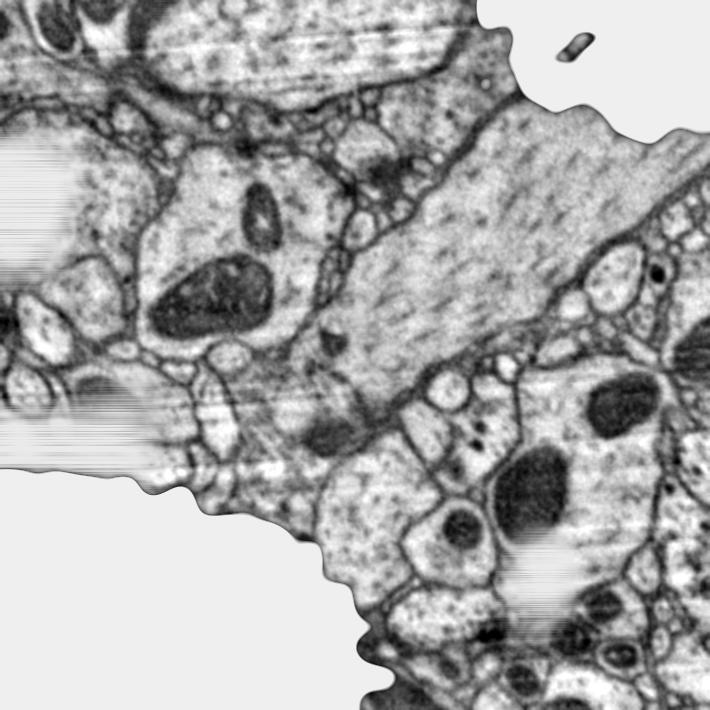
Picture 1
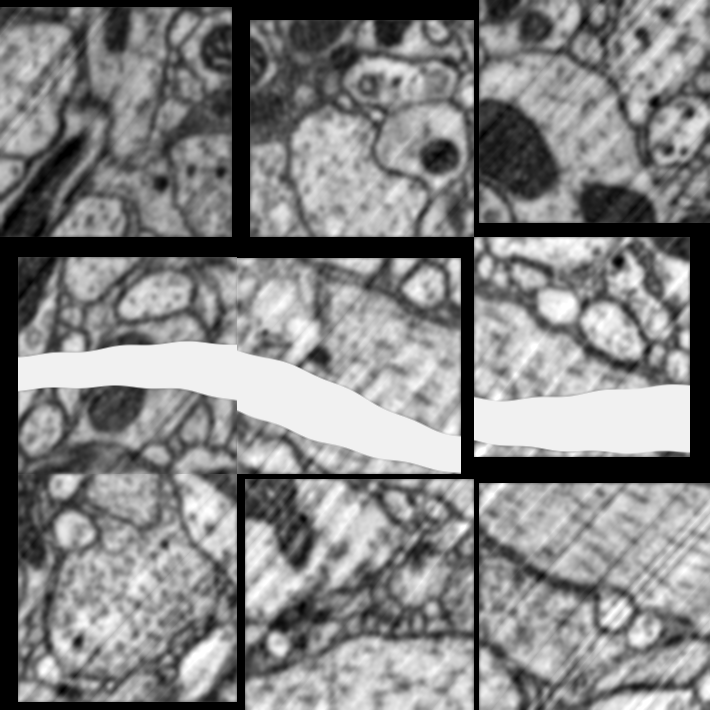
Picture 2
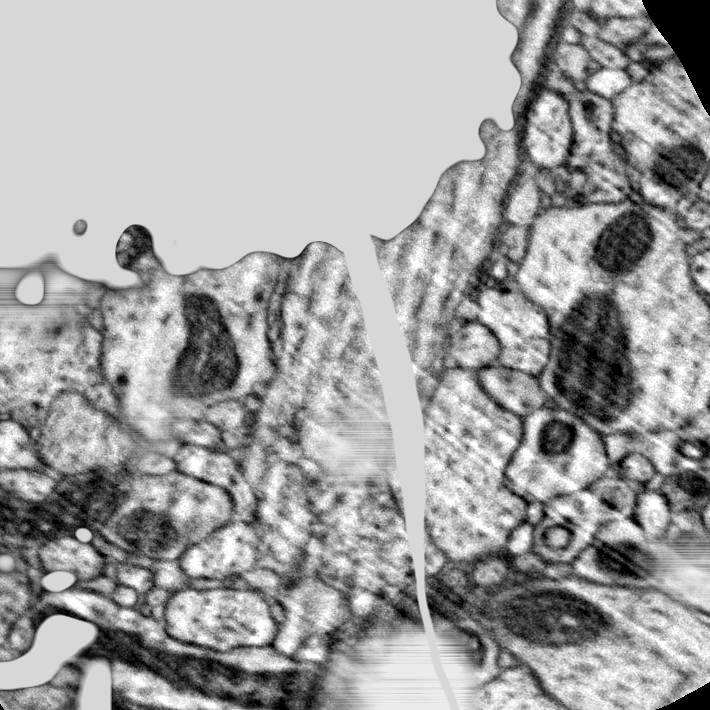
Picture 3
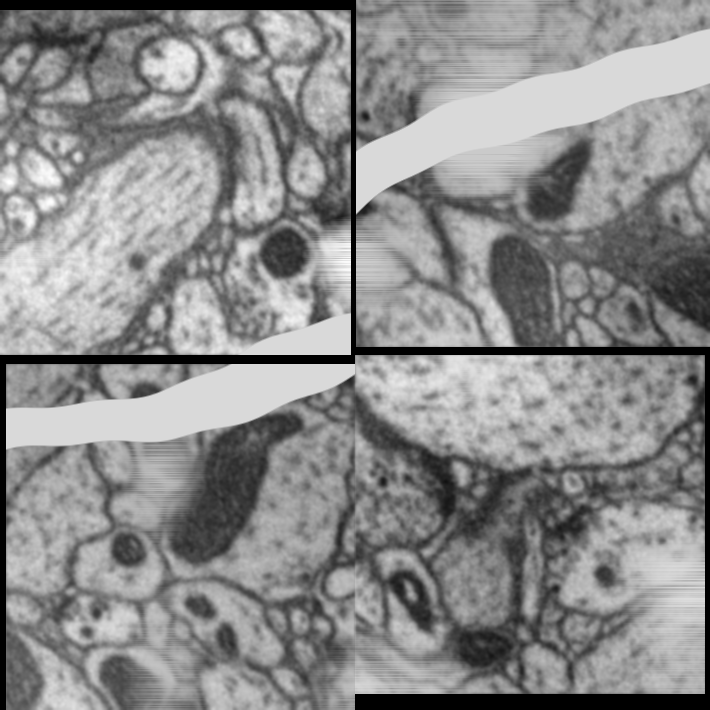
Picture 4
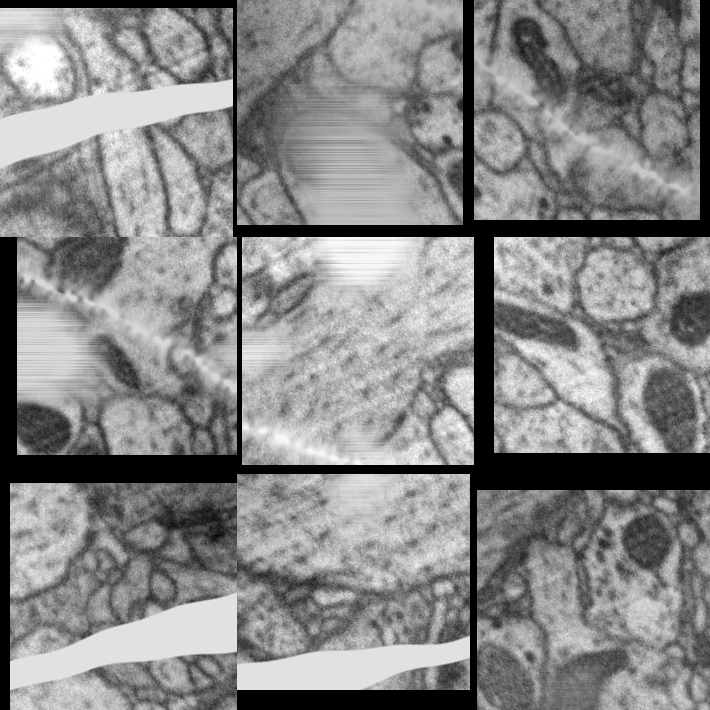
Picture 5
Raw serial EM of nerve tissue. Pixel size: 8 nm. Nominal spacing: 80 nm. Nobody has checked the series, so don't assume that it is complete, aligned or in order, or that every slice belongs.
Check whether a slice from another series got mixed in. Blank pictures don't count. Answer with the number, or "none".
none

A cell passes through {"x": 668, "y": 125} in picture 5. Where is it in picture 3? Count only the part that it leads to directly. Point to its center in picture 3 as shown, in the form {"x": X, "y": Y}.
{"x": 206, "y": 465}

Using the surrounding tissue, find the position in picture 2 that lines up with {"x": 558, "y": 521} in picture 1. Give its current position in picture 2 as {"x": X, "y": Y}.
{"x": 521, "y": 115}

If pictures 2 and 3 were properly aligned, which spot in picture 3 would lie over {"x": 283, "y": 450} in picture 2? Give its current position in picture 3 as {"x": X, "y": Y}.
{"x": 273, "y": 370}

